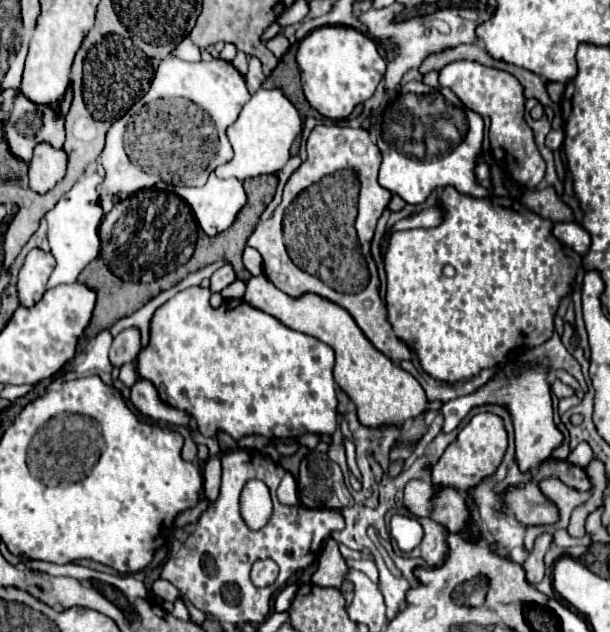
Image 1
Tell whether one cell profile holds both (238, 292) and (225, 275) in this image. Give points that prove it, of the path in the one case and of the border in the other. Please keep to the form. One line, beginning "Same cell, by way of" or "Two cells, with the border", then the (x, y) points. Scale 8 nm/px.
Two cells, with the border (220, 292), (222, 292), (228, 285), (230, 285), (230, 283), (232, 283), (232, 281), (235, 281), (237, 278)

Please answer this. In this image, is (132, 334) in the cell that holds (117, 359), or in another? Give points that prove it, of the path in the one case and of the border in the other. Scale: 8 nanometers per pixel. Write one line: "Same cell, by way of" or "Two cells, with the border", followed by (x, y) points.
Same cell, by way of (124, 356)

